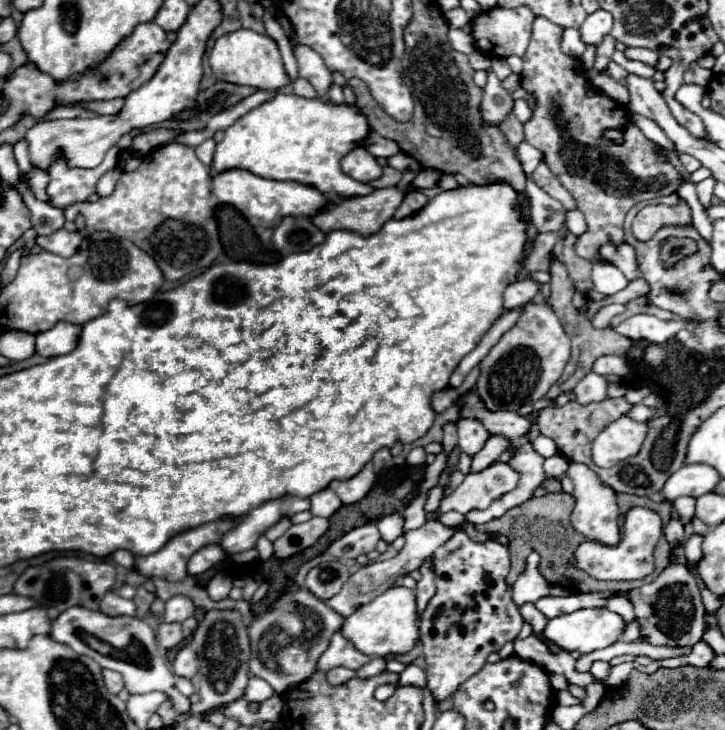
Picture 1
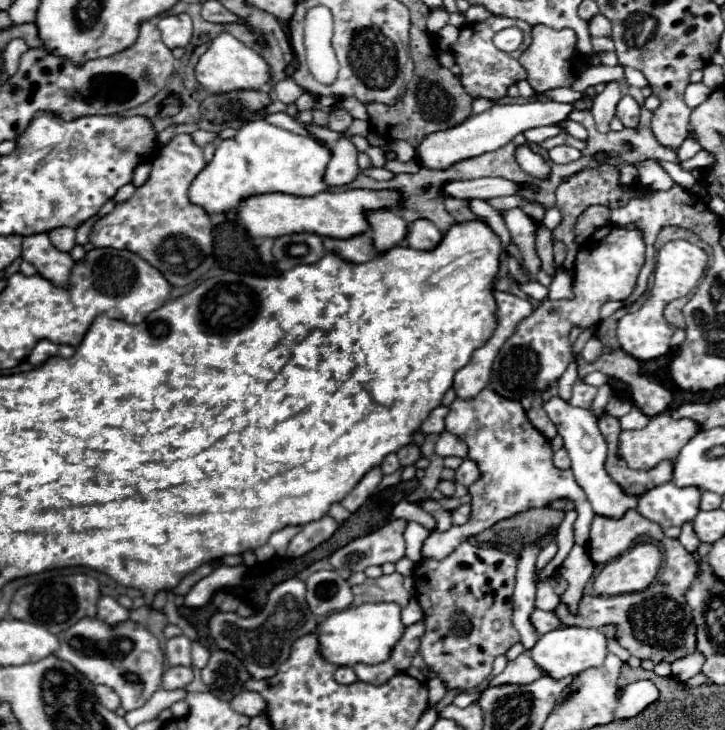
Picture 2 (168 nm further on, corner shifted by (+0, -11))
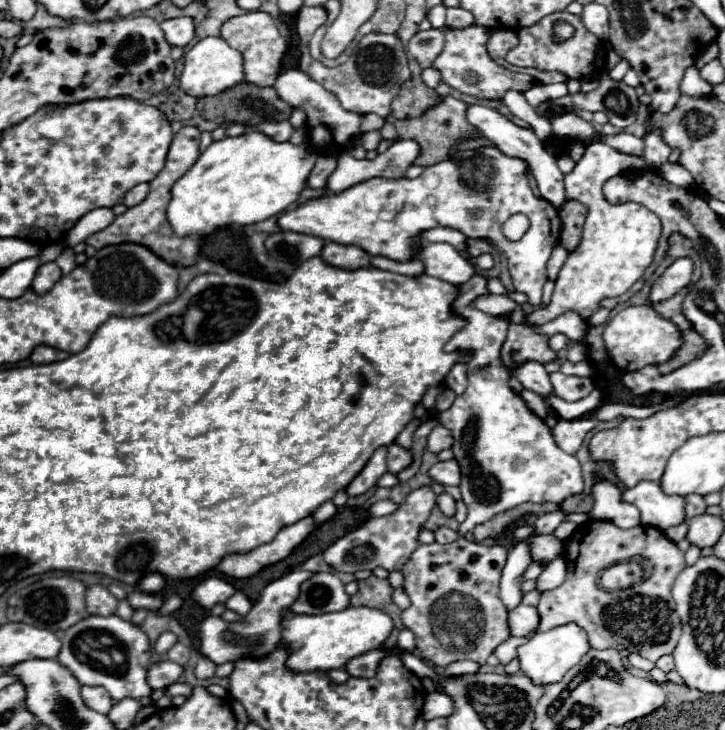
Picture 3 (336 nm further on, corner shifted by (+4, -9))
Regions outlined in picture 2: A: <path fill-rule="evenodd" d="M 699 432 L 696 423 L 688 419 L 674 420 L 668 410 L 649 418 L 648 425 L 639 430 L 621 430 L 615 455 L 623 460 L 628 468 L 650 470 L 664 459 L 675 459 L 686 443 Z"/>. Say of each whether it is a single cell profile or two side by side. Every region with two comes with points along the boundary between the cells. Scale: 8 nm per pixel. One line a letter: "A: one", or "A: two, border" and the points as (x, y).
A: one

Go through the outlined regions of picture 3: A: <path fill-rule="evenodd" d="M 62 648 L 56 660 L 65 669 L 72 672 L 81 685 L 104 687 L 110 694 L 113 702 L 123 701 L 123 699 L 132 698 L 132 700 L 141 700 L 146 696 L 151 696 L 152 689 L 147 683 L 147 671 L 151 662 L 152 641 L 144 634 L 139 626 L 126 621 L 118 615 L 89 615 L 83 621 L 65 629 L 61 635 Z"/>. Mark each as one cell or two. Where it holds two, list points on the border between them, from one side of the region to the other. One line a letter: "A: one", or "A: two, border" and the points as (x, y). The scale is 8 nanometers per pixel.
A: one

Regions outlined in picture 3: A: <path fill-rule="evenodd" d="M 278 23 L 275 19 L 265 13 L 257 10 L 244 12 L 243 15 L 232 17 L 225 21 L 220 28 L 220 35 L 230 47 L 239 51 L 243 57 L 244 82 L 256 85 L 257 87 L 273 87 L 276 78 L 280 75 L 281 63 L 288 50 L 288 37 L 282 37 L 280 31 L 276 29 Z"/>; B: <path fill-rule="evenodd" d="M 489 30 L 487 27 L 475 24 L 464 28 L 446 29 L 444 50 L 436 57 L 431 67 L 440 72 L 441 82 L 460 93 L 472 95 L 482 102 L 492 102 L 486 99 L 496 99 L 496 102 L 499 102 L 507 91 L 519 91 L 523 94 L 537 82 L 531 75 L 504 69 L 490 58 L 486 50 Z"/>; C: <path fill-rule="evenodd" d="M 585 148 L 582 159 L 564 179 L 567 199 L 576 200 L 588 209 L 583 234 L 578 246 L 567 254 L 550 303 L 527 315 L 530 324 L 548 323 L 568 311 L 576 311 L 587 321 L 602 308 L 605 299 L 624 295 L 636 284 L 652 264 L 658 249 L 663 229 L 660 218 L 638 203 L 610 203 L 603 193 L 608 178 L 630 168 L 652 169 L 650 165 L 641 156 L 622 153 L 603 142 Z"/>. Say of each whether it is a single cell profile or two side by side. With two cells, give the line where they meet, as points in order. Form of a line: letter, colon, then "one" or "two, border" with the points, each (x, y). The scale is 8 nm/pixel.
A: one
B: one
C: one

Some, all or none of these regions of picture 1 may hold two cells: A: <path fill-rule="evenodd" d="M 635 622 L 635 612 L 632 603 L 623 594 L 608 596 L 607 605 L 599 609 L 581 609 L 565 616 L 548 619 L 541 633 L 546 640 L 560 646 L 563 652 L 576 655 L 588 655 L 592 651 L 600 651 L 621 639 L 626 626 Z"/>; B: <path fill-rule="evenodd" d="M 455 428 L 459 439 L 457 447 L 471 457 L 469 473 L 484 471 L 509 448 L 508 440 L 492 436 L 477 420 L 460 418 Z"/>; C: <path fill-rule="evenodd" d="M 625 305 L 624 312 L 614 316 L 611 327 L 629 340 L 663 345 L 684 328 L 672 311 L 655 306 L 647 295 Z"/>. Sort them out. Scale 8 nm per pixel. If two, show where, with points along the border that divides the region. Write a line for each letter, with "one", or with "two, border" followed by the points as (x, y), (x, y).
A: two, border (605, 608), (617, 613), (626, 625)
B: two, border (490, 434), (480, 449), (470, 456)
C: two, border (675, 318), (662, 319), (647, 313), (636, 313), (626, 317), (613, 327)

